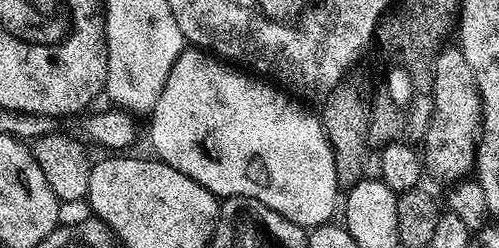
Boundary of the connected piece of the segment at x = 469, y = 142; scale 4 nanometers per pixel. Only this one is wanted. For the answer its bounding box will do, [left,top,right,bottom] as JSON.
[424,46,481,175]

